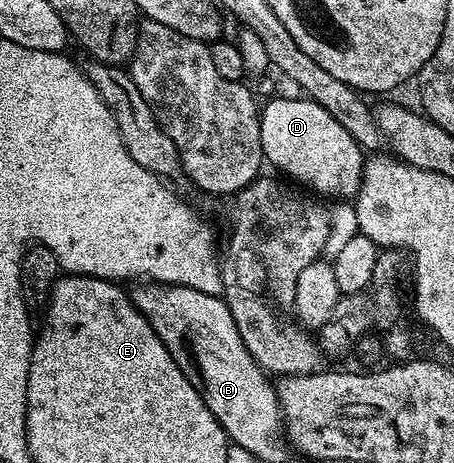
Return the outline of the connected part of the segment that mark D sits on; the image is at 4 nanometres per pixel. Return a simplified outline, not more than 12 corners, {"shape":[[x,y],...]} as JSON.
{"shape":[[276,97],[269,166],[321,198],[355,198],[366,157],[330,112]]}

